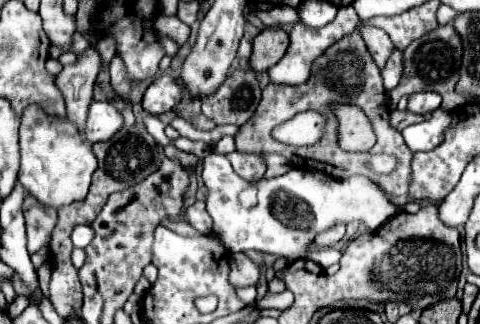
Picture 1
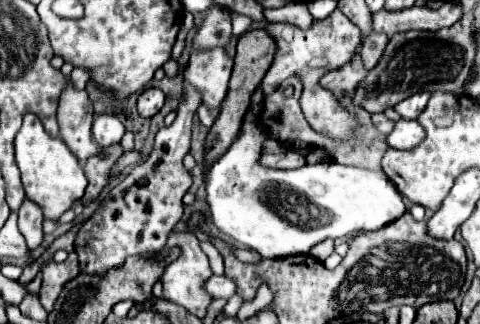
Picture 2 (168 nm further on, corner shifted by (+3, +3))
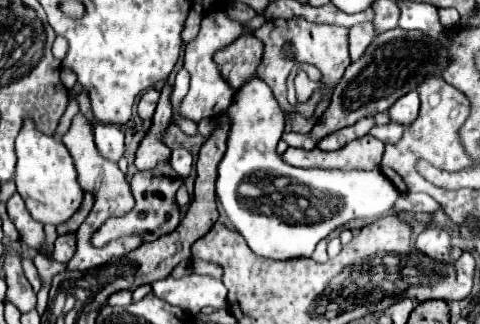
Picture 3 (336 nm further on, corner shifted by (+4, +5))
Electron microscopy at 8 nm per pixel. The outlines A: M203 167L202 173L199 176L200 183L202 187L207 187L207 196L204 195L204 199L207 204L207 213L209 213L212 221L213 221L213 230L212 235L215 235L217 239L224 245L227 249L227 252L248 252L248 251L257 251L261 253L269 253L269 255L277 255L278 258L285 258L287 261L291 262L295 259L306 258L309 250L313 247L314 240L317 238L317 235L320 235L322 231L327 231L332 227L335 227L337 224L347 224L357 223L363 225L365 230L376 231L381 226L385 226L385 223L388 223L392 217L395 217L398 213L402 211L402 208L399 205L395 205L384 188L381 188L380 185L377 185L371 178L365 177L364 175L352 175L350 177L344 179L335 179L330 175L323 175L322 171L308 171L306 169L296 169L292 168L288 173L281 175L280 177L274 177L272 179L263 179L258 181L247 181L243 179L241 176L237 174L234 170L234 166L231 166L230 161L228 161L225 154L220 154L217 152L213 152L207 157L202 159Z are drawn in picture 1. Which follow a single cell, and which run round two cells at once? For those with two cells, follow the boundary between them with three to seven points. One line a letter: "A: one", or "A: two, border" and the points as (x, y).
A: one

